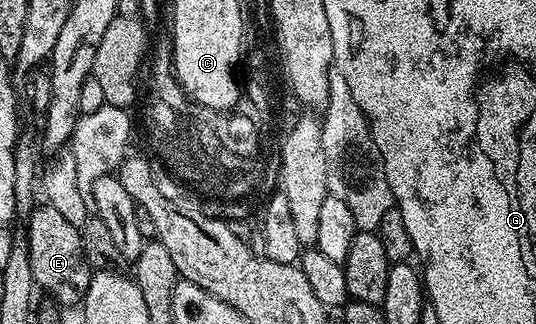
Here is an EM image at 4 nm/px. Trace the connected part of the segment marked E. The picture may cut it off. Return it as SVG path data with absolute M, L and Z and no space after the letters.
M48 203L39 204L28 218L30 234L24 237L24 244L28 247L28 255L32 263L32 275L35 286L50 296L55 297L62 305L81 306L88 291L91 267L86 261L82 234L79 226L68 223L56 207Z

